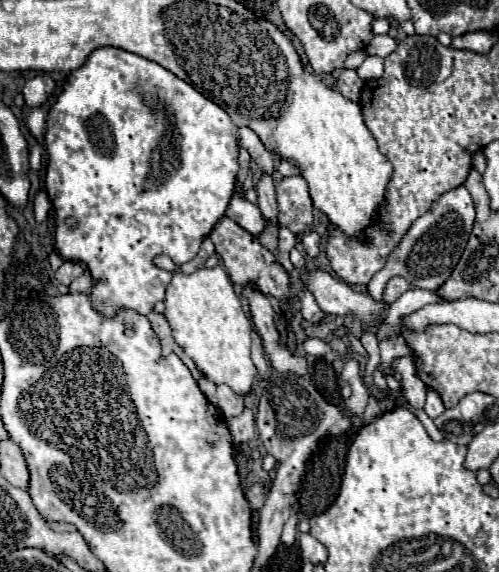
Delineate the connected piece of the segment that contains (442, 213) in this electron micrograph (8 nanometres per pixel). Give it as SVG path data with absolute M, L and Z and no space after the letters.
M458 186L446 192L444 196L440 196L432 204L432 208L412 224L412 228L406 232L402 242L390 254L388 264L368 282L368 294L374 300L382 300L384 286L394 276L406 278L416 288L438 290L450 278L454 266L462 256L462 250L466 248L474 224L474 214L476 214L474 202L466 186Z

